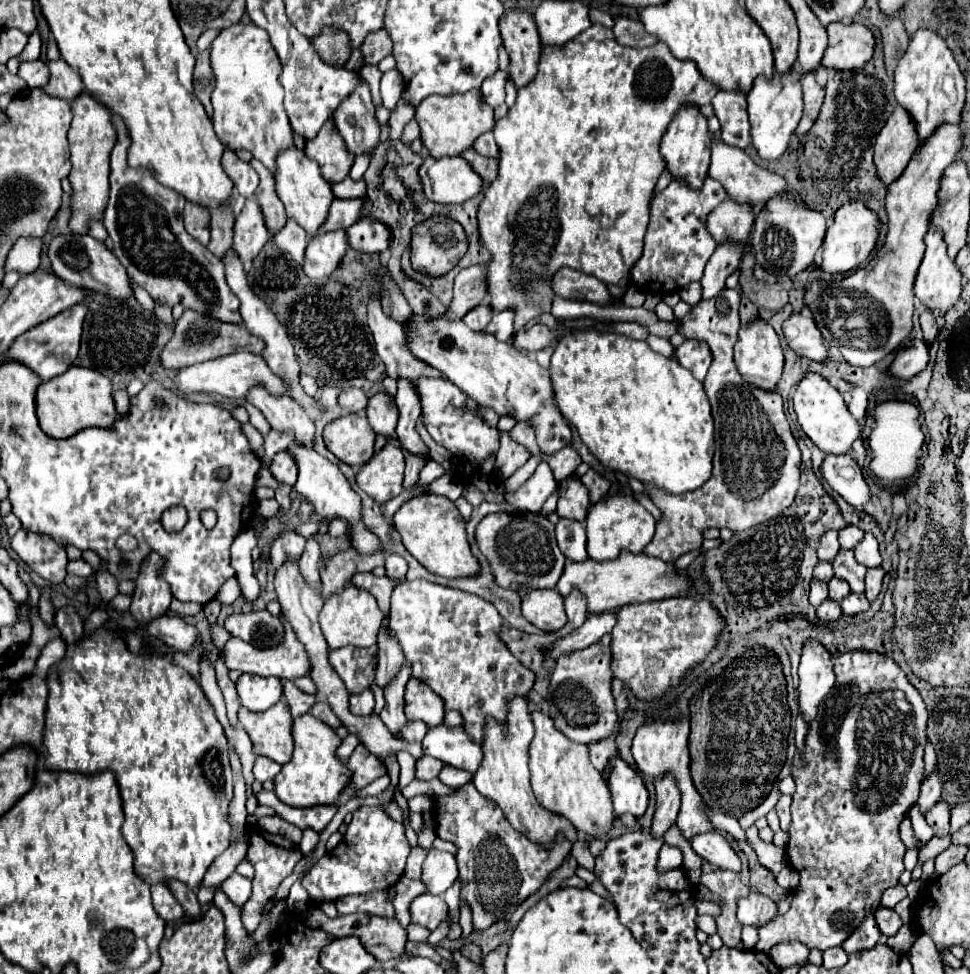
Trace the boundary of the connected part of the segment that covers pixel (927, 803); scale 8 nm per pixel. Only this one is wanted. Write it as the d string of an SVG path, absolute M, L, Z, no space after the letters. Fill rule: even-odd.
M933 772L931 778L921 784L921 794L919 794L919 800L917 800L919 812L925 816L925 812L929 812L929 808L933 804L937 804L939 796L941 796L941 780L939 780L937 772Z

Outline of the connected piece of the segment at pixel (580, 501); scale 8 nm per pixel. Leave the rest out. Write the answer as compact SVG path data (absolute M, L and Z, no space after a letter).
M565 478L559 490L557 514L559 518L569 518L583 522L589 512L589 496L587 488L581 484L579 478Z

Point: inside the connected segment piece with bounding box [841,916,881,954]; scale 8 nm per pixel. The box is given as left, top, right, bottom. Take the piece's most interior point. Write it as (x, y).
(865, 937)

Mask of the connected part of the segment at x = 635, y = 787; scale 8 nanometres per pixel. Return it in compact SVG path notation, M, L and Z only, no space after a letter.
M613 756L605 764L605 780L611 792L615 814L633 814L635 818L643 816L647 810L647 790L643 778L619 756Z

